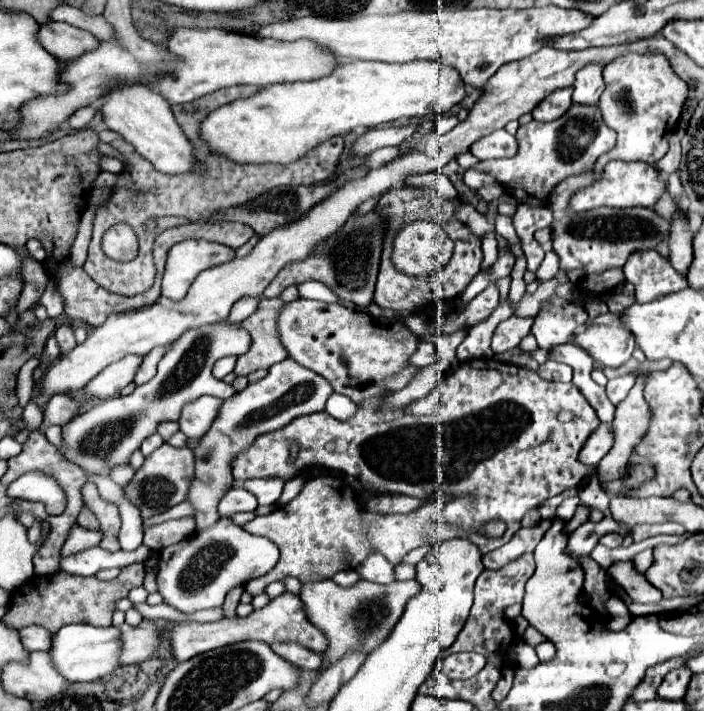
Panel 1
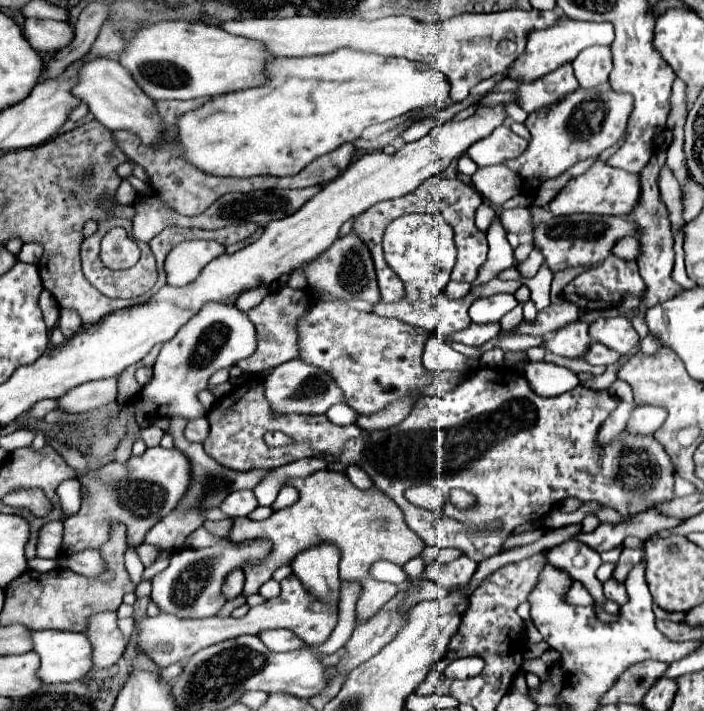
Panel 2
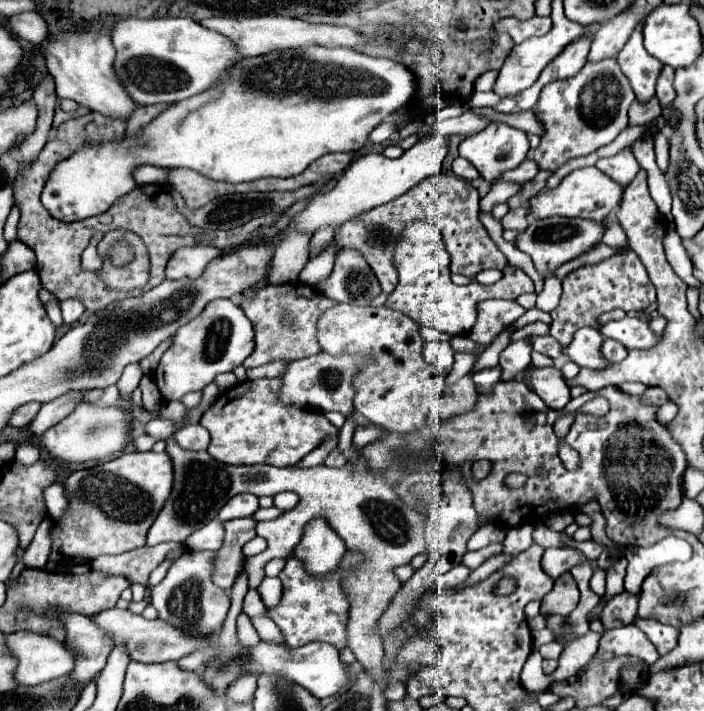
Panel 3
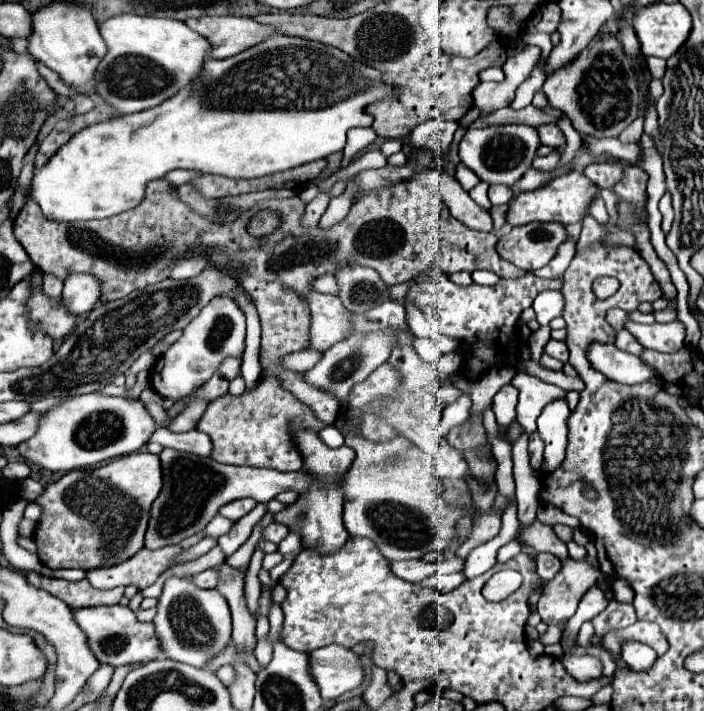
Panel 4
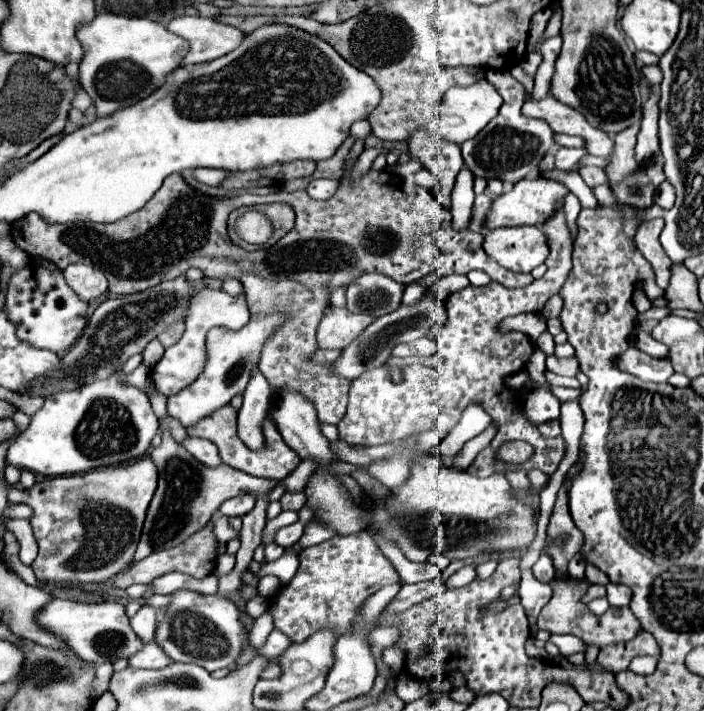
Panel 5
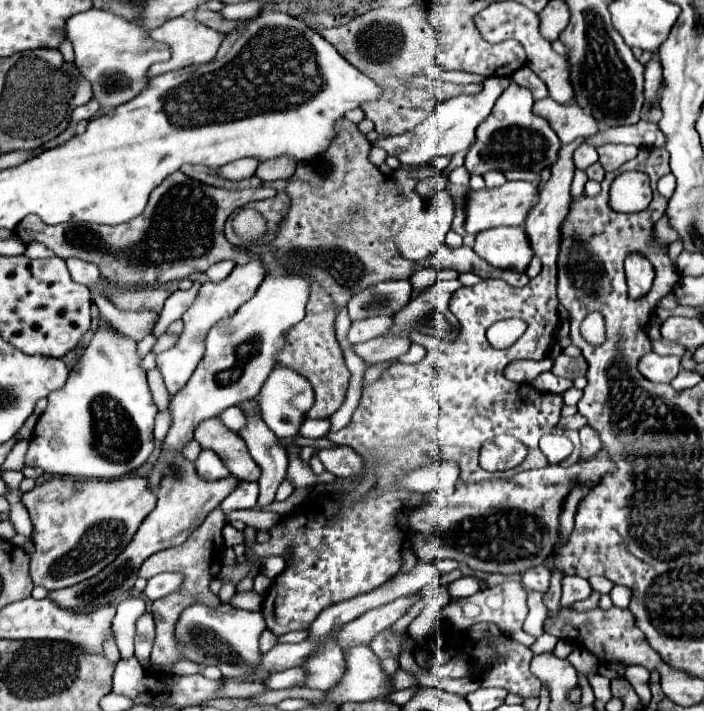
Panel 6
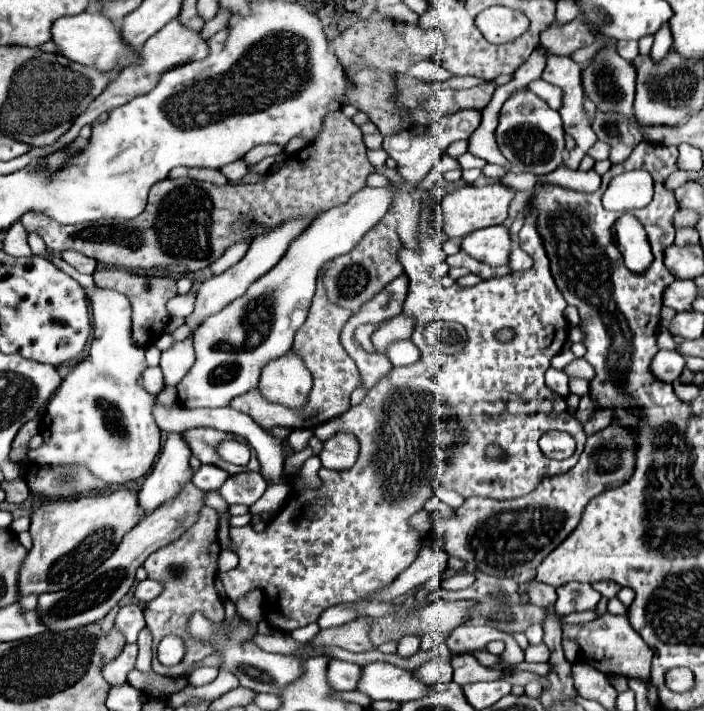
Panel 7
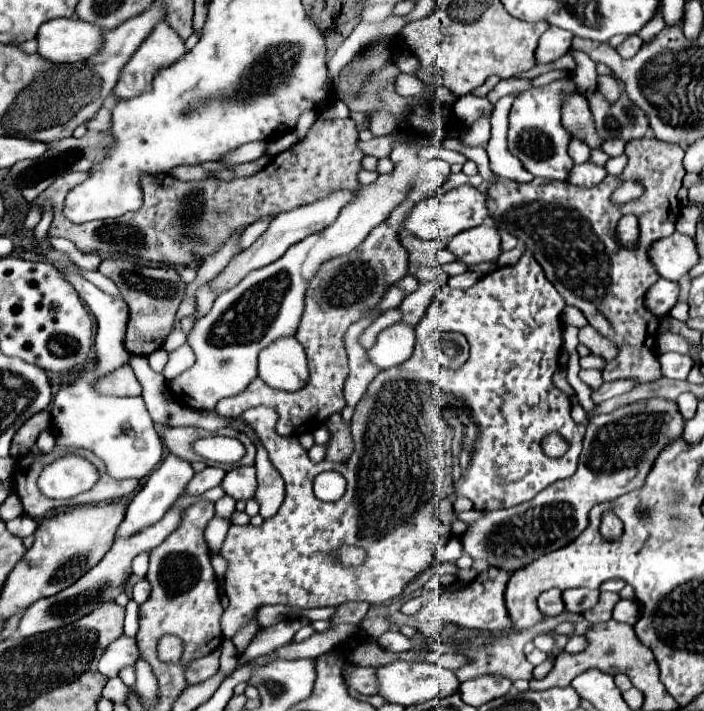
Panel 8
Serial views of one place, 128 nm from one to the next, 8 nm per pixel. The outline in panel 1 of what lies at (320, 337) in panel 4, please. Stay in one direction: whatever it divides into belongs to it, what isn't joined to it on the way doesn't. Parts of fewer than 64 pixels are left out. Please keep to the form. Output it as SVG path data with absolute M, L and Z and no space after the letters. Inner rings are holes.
M262 298L258 304L258 310L240 322L240 328L248 330L252 344L246 354L238 356L234 374L236 376L248 376L250 372L258 368L270 368L272 364L288 358L288 352L284 346L280 346L278 334L276 334L276 314L284 308L284 302L280 298L268 300Z

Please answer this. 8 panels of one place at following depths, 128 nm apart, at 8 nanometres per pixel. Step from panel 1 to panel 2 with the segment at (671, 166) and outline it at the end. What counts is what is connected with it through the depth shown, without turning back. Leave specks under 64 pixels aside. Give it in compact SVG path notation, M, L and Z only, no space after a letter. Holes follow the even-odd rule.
M666 149L656 152L652 157L652 162L648 162L648 166L640 172L640 182L642 182L642 194L640 194L640 206L636 206L636 210L630 214L630 218L634 222L640 222L640 226L644 226L644 234L640 236L640 244L642 244L642 256L638 258L638 266L640 266L640 276L646 284L646 290L642 294L642 306L654 306L660 304L660 300L668 300L674 298L680 292L680 286L670 278L672 274L672 266L674 266L674 236L670 232L670 220L668 220L668 210L664 206L664 202L660 200L660 190L658 190L658 174L660 168L666 164Z

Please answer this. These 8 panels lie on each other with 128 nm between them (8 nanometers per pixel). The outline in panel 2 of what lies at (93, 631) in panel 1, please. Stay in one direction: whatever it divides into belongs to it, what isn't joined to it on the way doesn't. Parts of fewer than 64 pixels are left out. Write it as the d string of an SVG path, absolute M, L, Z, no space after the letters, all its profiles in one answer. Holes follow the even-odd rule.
M40 630L32 632L34 652L40 654L40 678L46 684L52 682L74 682L84 678L88 672L92 672L92 644L86 638L86 634L78 632L62 632L62 630Z

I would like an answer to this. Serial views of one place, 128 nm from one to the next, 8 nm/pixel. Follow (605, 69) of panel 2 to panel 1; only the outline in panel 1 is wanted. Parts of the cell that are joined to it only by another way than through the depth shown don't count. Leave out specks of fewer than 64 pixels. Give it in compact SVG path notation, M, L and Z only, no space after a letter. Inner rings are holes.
M584 66L584 70L576 74L572 102L580 106L596 106L602 92L604 92L604 80L600 66Z

